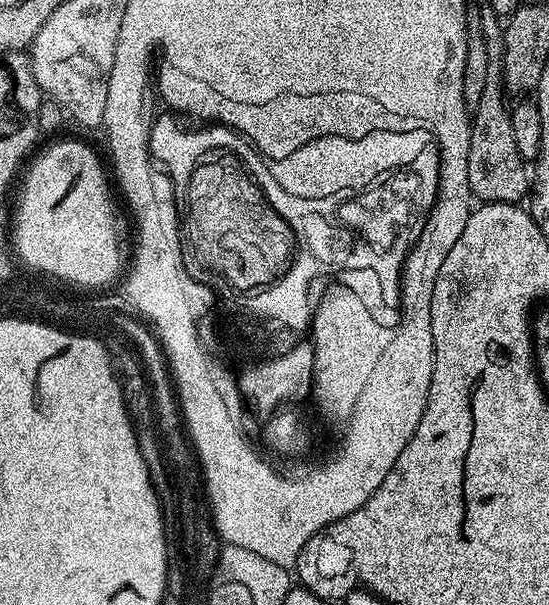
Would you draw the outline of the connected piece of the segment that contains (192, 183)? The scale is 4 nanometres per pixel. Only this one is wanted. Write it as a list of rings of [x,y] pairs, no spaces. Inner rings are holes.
[[[214,151],[214,153],[208,153],[208,155],[199,155],[198,163],[192,165],[192,169],[188,171],[188,177],[180,181],[173,181],[174,195],[179,200],[178,215],[182,220],[182,233],[186,238],[187,248],[196,256],[197,266],[201,270],[204,270],[213,278],[217,277],[220,281],[225,281],[232,289],[238,289],[234,291],[257,291],[261,289],[267,289],[270,285],[279,282],[281,277],[288,274],[288,268],[292,266],[292,262],[298,252],[298,246],[296,244],[296,236],[294,231],[289,227],[288,221],[282,215],[278,215],[278,211],[268,202],[266,195],[260,189],[260,186],[253,180],[251,173],[249,173],[246,162],[242,159],[241,155],[234,153],[233,151]]]

